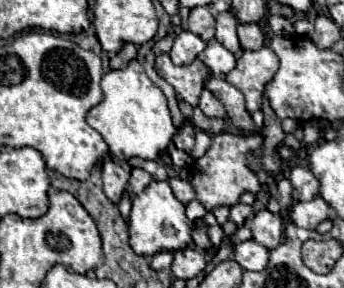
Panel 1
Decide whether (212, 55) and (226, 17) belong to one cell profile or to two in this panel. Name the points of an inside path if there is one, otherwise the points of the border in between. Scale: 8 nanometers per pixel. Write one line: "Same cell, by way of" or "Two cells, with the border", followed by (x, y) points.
Two cells, with the border (214, 38), (216, 39), (216, 41), (222, 43), (222, 45), (224, 45), (226, 49), (229, 49), (232, 53), (238, 55)

